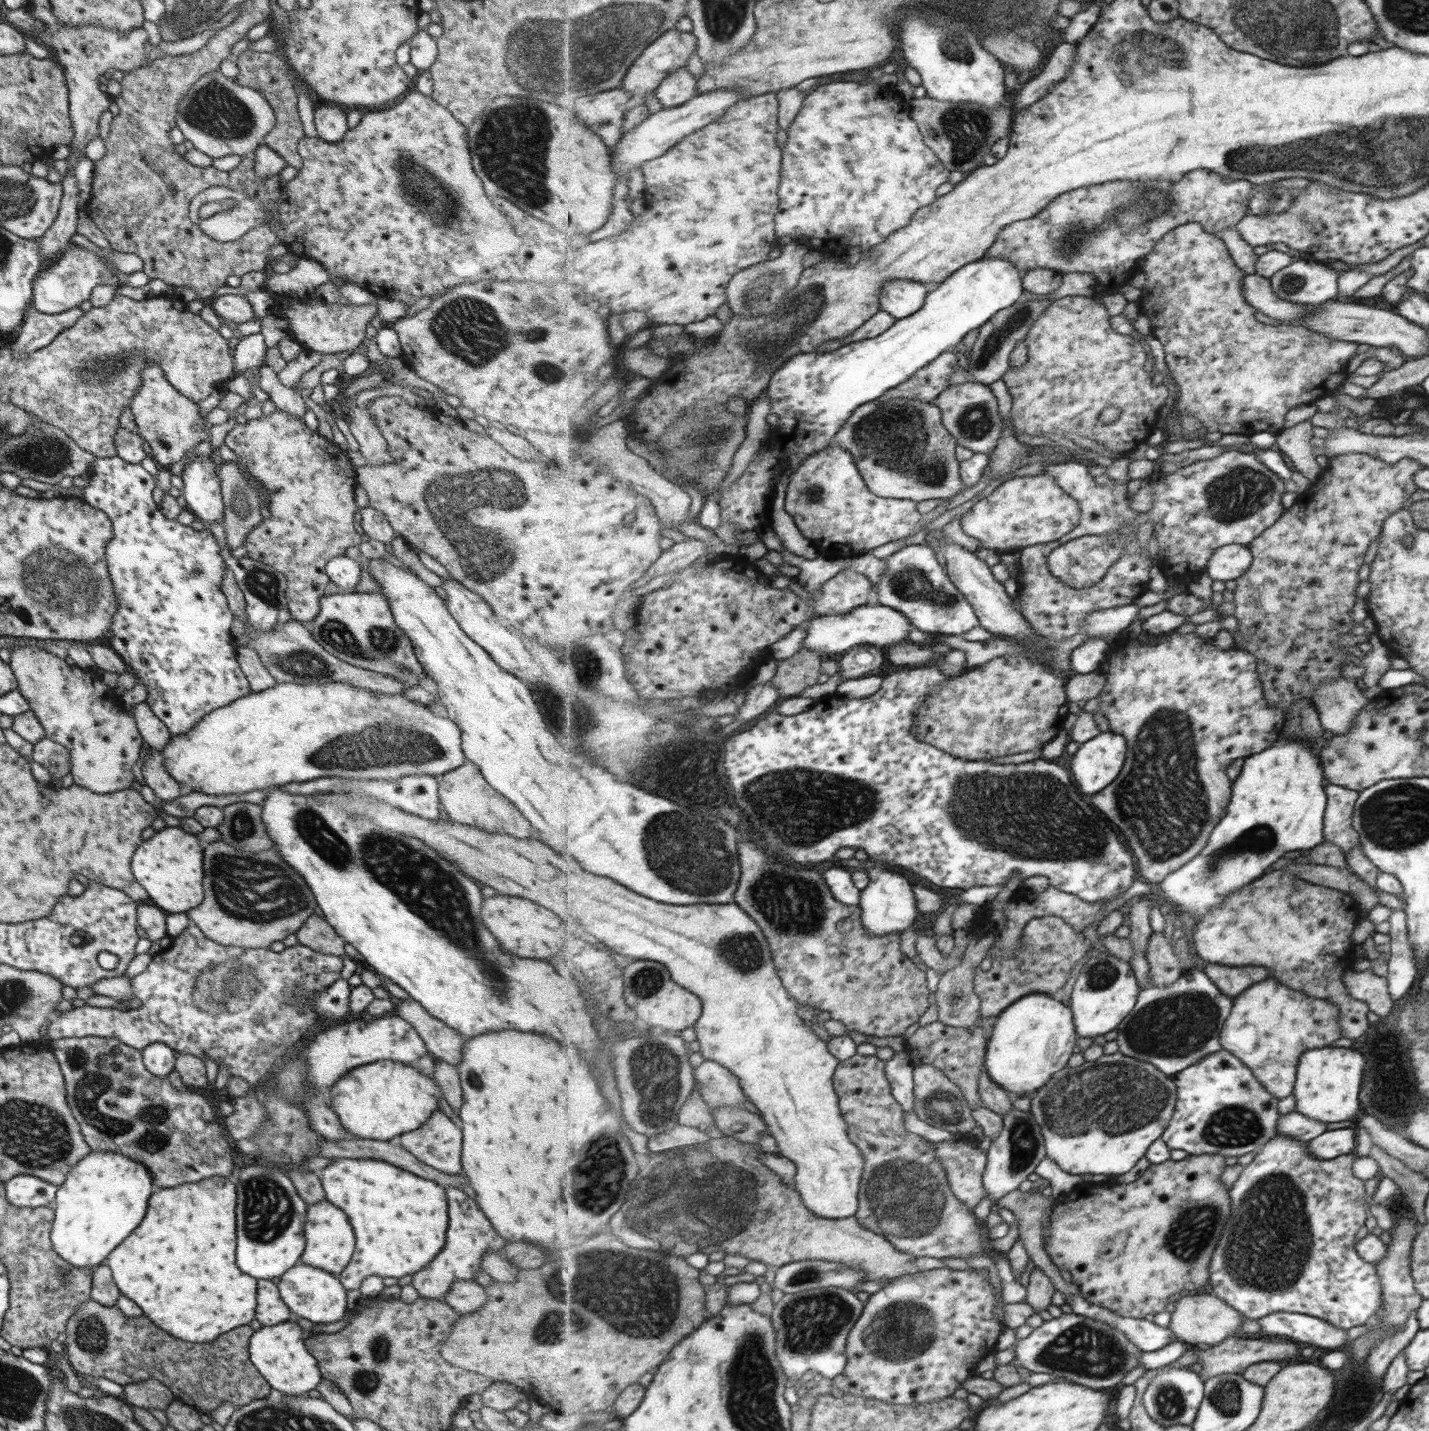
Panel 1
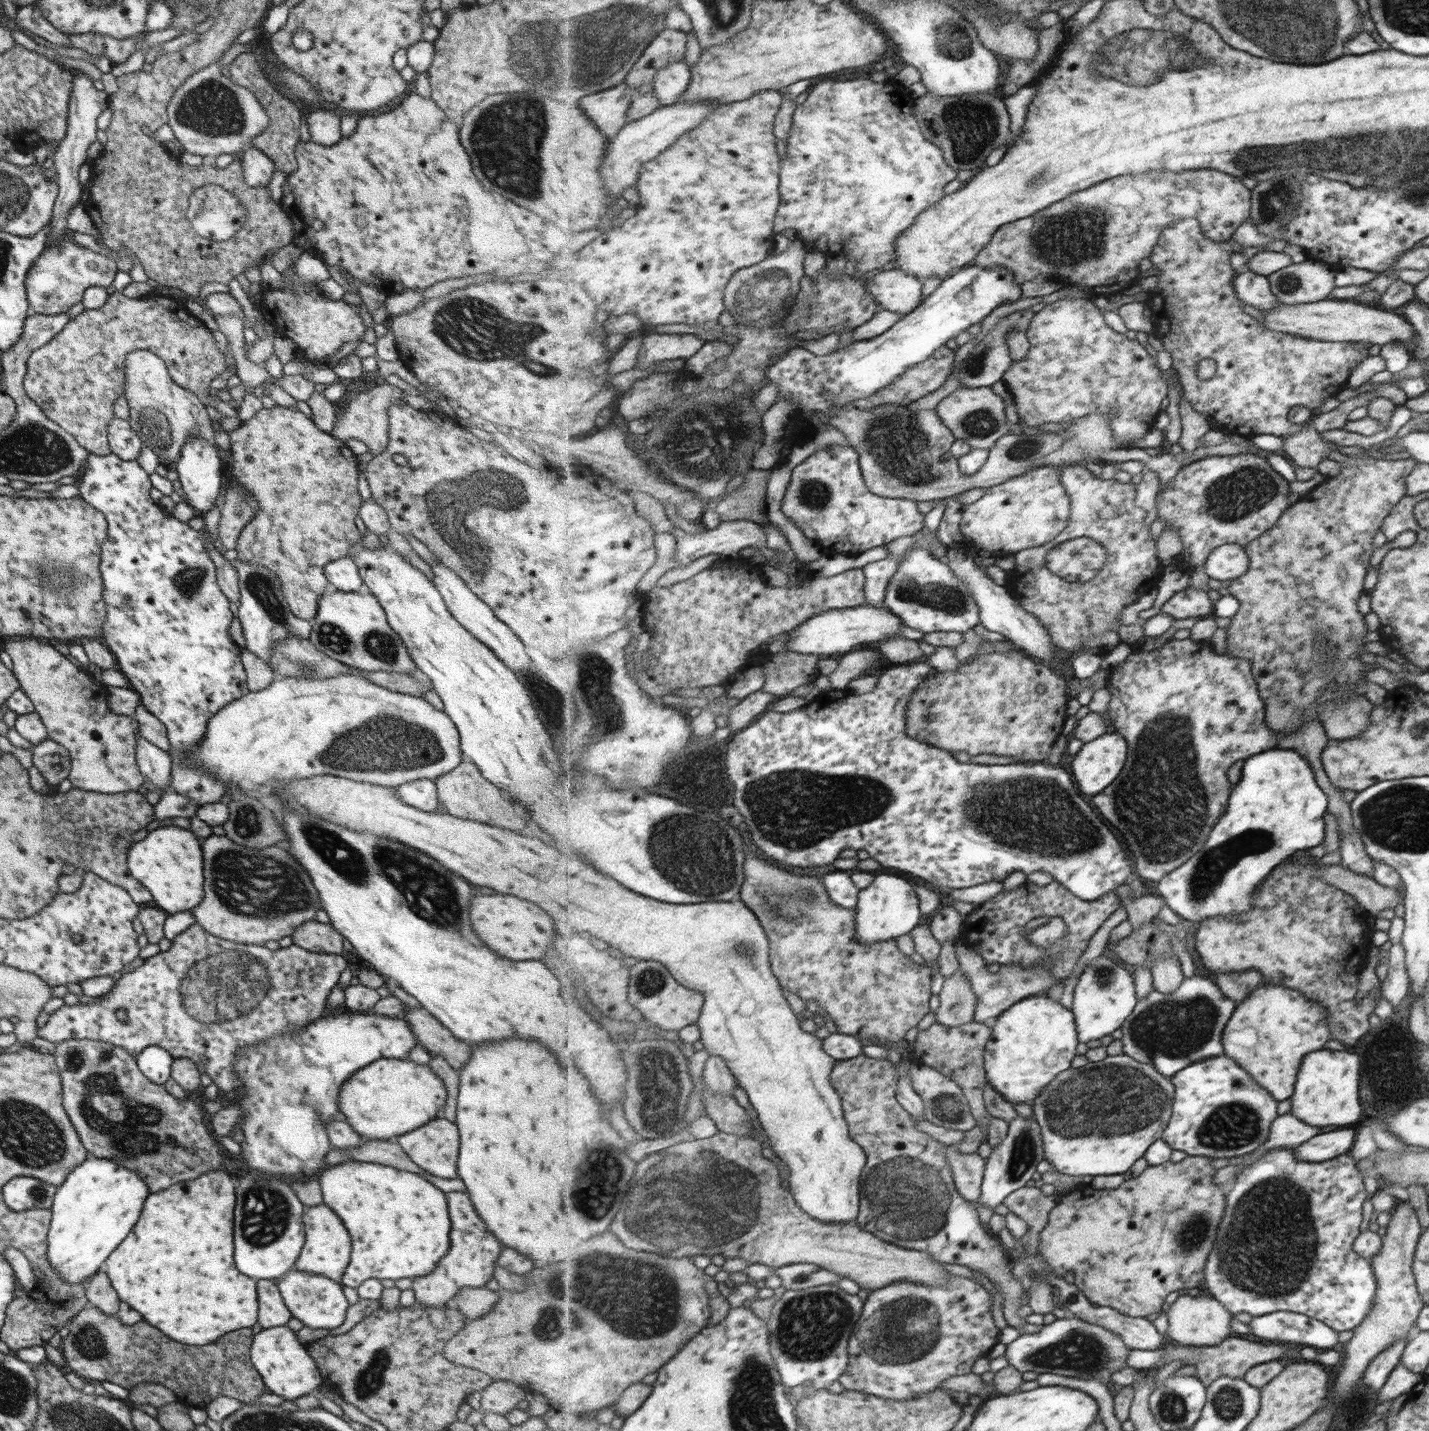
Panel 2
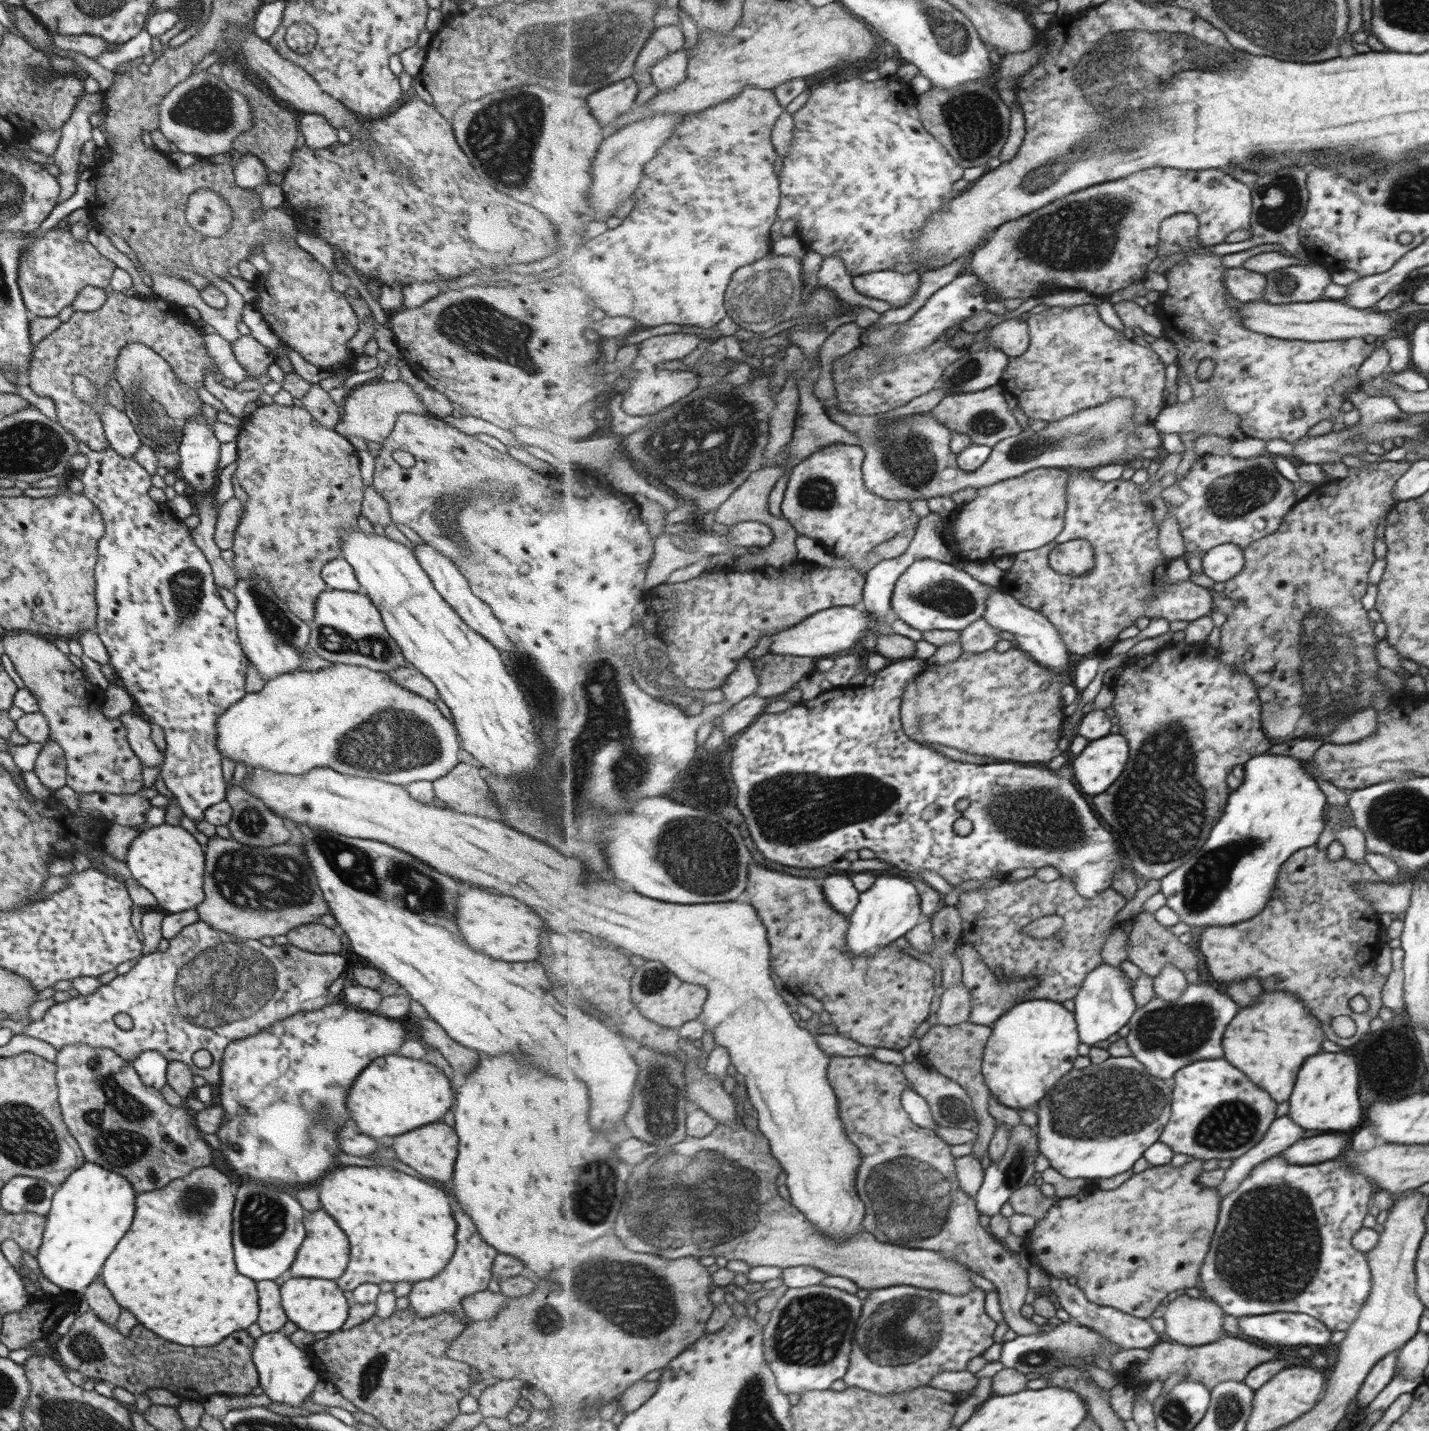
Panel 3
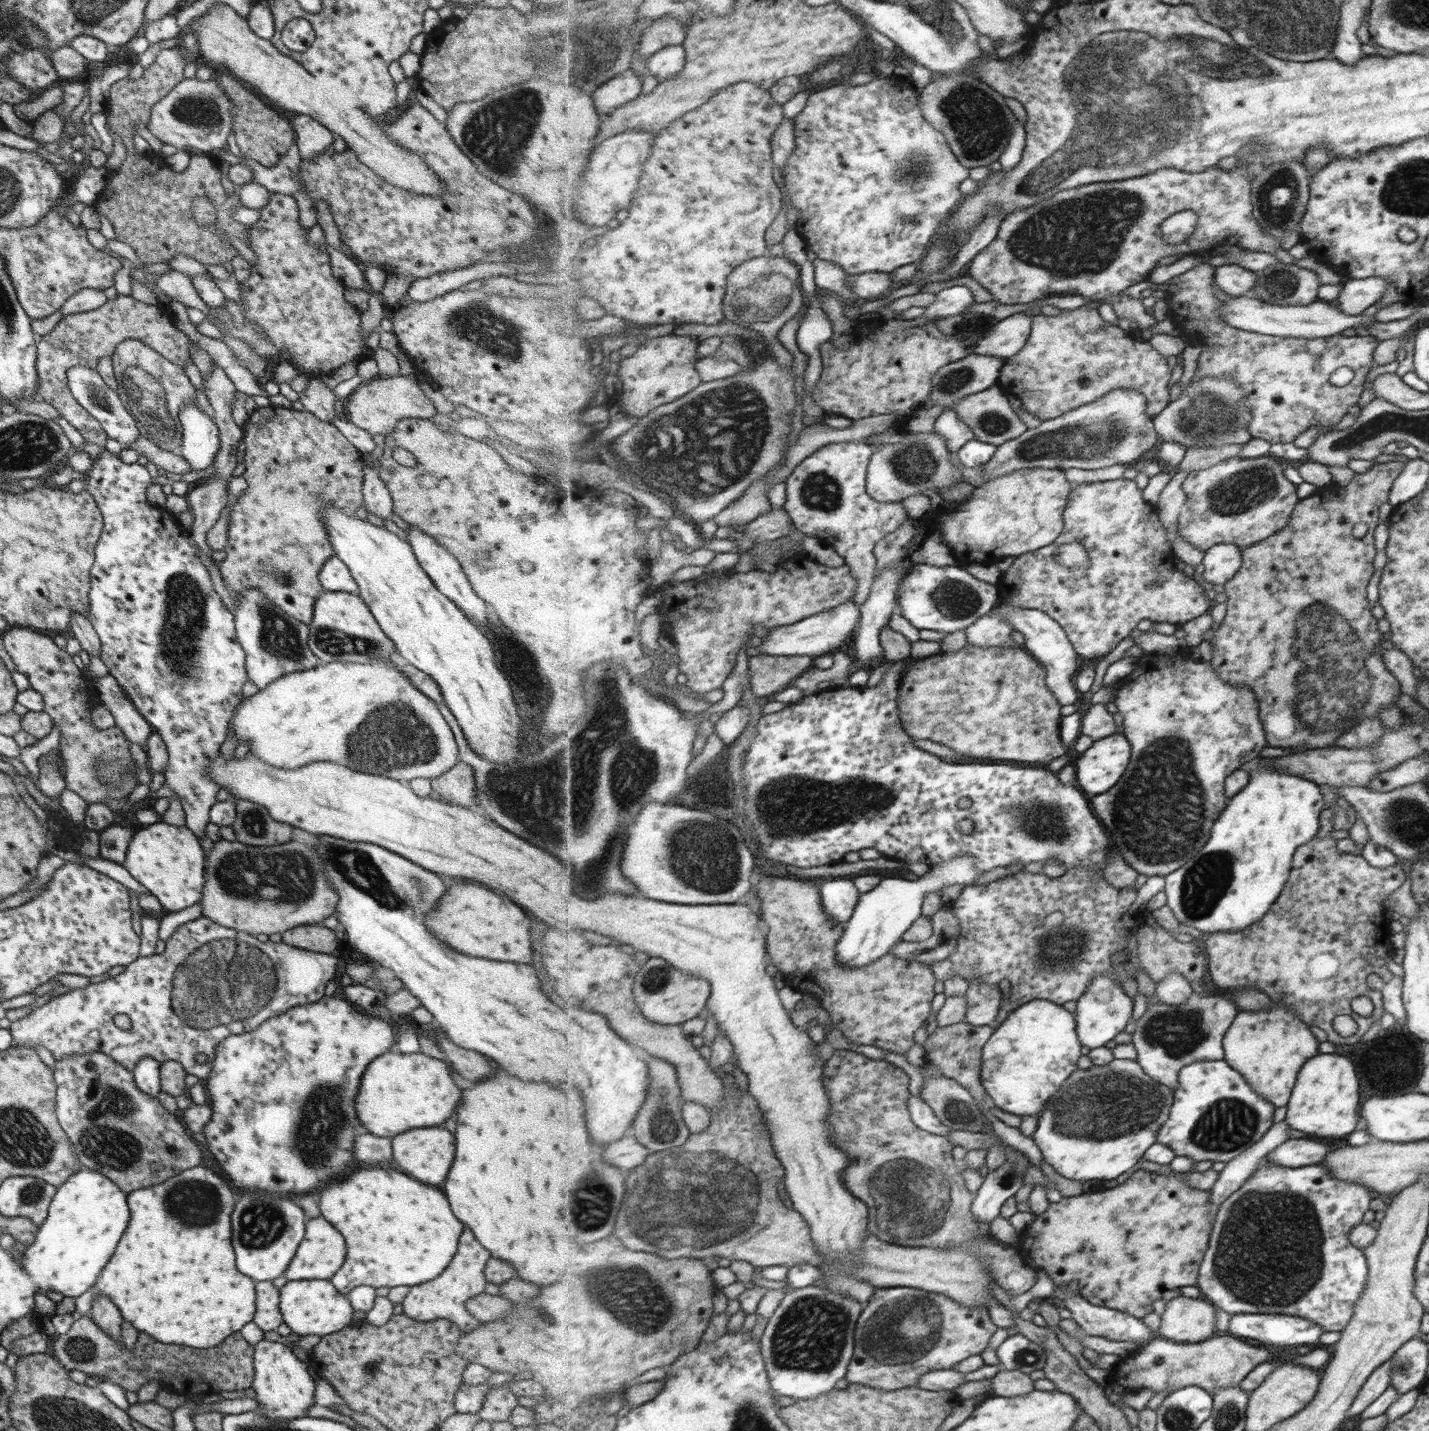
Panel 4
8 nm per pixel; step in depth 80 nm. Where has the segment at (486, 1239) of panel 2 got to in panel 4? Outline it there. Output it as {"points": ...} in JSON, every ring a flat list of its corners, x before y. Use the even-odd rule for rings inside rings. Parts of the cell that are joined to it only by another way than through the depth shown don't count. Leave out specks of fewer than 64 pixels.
{"points":[[464,1225,456,1255,453,1256,450,1264,434,1280,409,1288,409,1293,401,1302,403,1314,416,1320,416,1322,448,1320,448,1322,457,1324,464,1334,474,1330,480,1324,476,1318,467,1312,465,1302,477,1294,484,1293,484,1286,487,1283,484,1269,491,1255,484,1246,480,1245,480,1242,477,1242,472,1233,472,1230]]}

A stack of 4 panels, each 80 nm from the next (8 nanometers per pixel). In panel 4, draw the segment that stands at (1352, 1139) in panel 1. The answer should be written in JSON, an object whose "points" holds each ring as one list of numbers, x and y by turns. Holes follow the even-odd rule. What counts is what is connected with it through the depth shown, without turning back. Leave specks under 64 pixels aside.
{"points":[[1310,1137,1288,1139,1284,1144,1280,1143,1274,1152,1270,1152,1263,1162,1285,1167,1310,1167,1323,1162,1323,1158,1326,1158,1332,1150,1334,1144,1326,1142,1325,1139]]}

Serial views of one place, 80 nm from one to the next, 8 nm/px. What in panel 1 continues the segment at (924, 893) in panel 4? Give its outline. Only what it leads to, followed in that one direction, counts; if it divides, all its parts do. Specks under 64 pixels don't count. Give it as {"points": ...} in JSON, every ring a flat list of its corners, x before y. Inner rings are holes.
{"points":[[870,857,868,861,860,861,857,868,866,871,872,882,866,890,863,890,861,907,863,908,863,921,869,933,876,936,890,936,894,933,904,932,916,924,920,911,918,911,918,898,916,898,915,887,910,878,904,874,895,872,892,868,884,868,884,862]]}

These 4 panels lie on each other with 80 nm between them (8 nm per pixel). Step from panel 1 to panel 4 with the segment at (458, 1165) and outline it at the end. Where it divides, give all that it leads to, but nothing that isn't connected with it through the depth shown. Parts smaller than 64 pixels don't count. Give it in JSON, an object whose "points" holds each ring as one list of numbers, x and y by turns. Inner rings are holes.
{"points":[[443,1126,410,1129,393,1137,391,1143,393,1159,406,1170,408,1176,435,1187,443,1185,456,1150,455,1135,448,1129]]}

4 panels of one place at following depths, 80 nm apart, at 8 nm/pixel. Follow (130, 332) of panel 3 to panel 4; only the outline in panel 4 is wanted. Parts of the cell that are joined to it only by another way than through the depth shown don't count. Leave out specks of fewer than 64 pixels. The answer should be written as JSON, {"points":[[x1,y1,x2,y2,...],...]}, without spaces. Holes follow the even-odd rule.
{"points":[[119,295,114,300,107,300,100,308,66,315,50,333,38,337,36,360,36,373,38,375,37,396,39,399,51,404,88,442,97,444,98,446,105,446,107,434,103,431,101,424,96,418,72,398,71,390,67,383,67,371,74,366,96,369,99,359,112,357,115,348,123,340,128,340,129,338,141,340,158,355,162,355,163,358,166,358,180,368,184,368,187,362,192,361,192,352,190,350,193,342,182,330,176,327,174,317,169,308,160,305,143,304,131,296]]}

